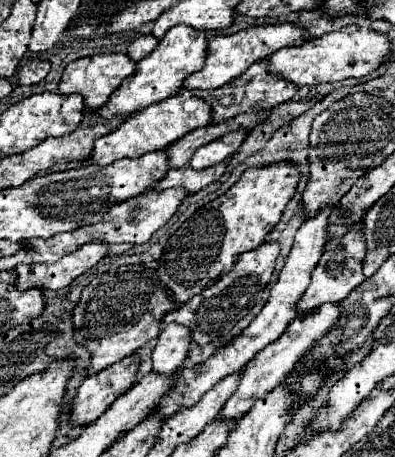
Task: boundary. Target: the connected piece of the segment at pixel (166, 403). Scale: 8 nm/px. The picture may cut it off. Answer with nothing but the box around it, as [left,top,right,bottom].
[157,205,333,415]

